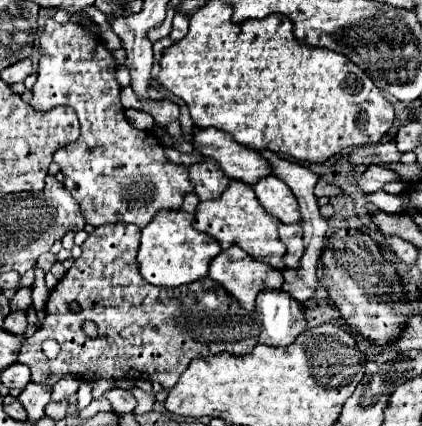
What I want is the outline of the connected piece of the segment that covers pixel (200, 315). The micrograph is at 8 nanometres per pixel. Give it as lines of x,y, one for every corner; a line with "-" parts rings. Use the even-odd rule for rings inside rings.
104,224
98,226
88,240
82,244
82,256
74,260
72,268
64,274
64,278
58,282
58,286
52,290
48,302
46,302
46,320
36,330
34,336
26,338
18,356
18,362
26,364
32,372
32,382
44,382
54,384
64,374
78,376
82,380
98,380
98,378
142,378
150,382
160,382
166,390
172,388
180,374
186,370
188,362
196,356
208,356
208,354
220,354
230,352
236,356
248,354
256,344
268,344
268,346
288,346
294,342
298,334
302,334
308,328
308,318
304,314
304,306
290,298
284,290
262,290
256,296
256,310
244,310
224,288
210,284
208,280
198,280
194,284
200,286
202,292
214,292
218,306
206,308
198,298
194,298
190,286
180,288
162,288
152,286
140,278
140,270
136,266
136,252
140,246
140,228
132,224
-
70,302
80,304
80,312
72,314
68,310
-
94,320
98,324
98,338
88,338
82,332
82,322
-
46,338
54,338
60,344
60,354
54,360
48,360
42,354
42,342

